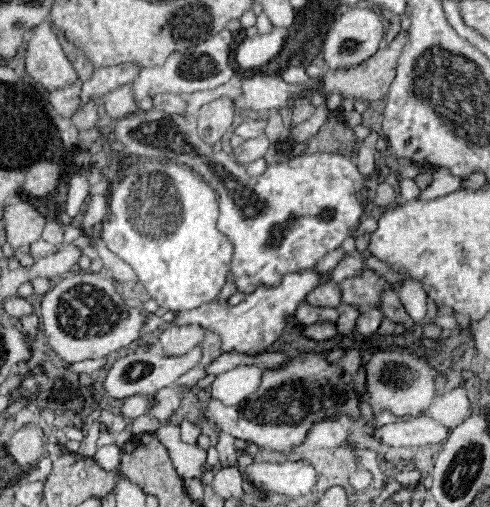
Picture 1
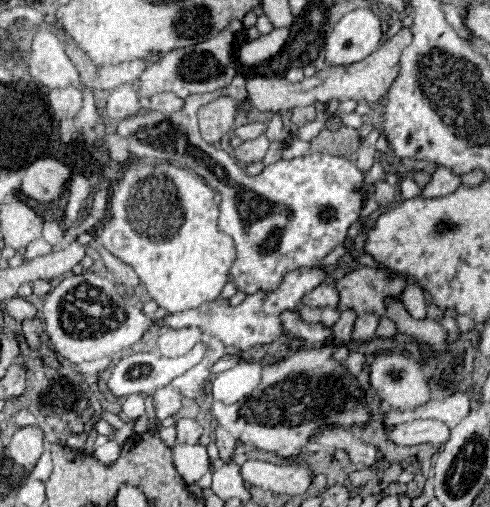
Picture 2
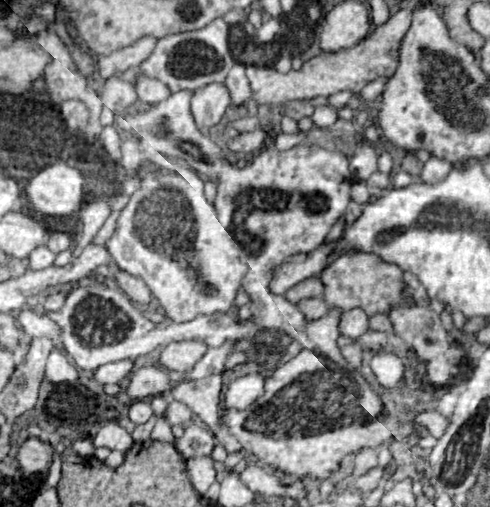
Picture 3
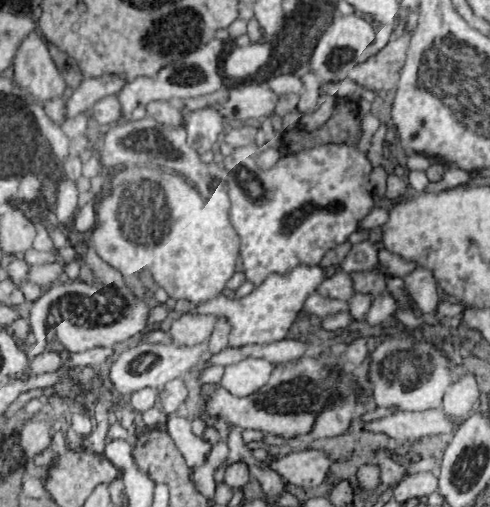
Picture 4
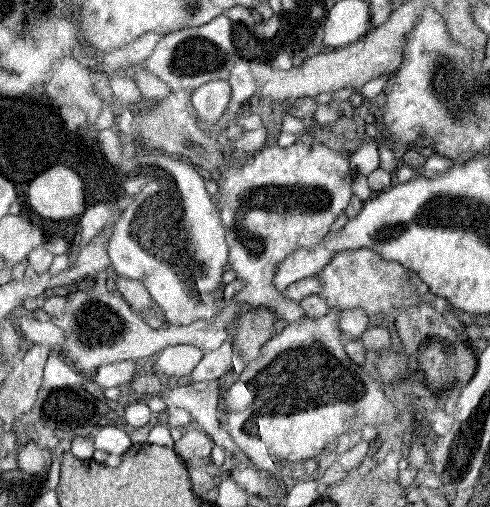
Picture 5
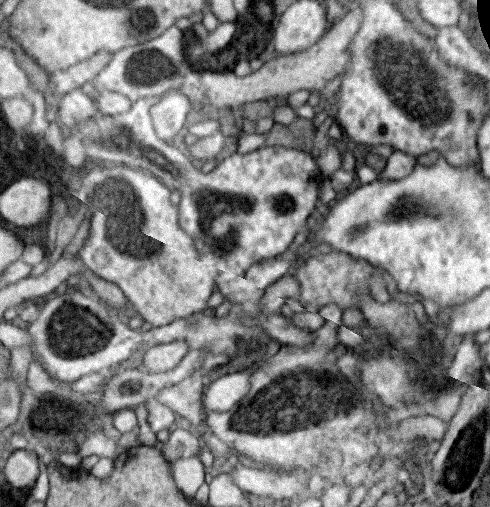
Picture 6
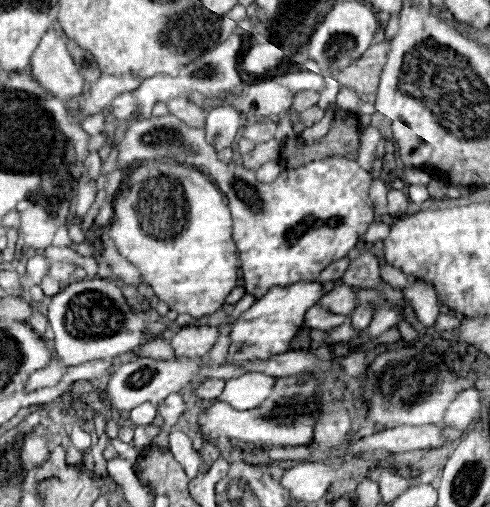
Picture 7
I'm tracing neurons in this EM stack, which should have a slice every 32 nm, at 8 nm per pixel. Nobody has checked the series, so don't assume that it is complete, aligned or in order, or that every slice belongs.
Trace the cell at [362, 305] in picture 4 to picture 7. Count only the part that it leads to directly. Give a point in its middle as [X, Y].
[363, 315]

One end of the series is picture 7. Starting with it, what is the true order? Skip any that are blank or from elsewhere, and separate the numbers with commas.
7, 4, 1, 2, 6, 3, 5

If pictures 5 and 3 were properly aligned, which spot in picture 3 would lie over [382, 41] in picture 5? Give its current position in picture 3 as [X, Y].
[381, 45]

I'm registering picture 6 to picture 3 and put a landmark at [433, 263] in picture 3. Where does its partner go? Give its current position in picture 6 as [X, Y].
[403, 256]

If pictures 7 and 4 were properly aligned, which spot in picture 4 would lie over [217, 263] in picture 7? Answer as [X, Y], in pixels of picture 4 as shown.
[216, 249]

